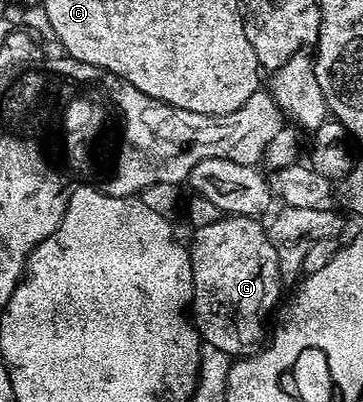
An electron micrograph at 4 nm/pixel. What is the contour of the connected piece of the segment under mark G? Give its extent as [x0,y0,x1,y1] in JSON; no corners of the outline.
[189,214,279,357]

